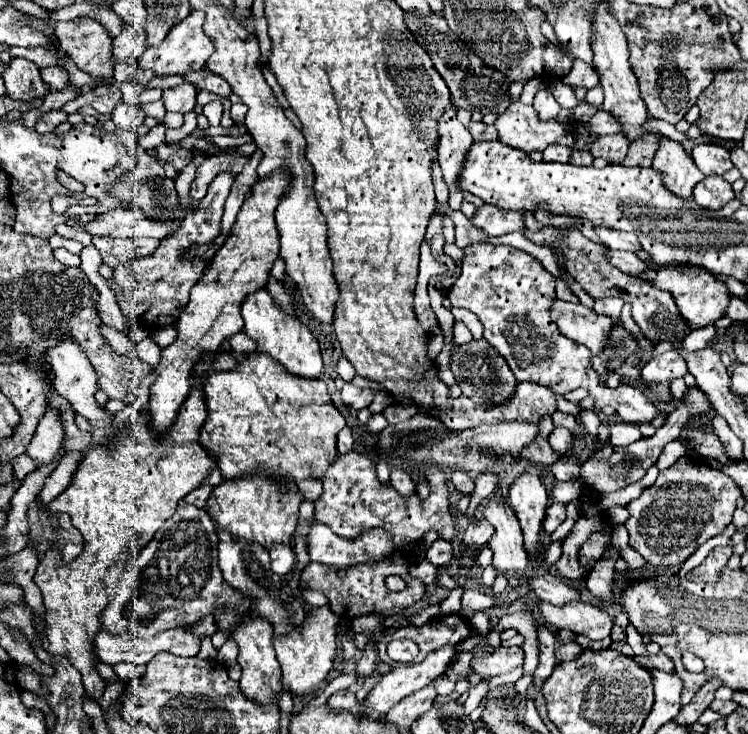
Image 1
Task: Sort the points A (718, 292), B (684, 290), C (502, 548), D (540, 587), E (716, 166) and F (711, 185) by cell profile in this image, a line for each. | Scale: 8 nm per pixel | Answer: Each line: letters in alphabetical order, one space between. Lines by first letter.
A B
C
D
E
F

